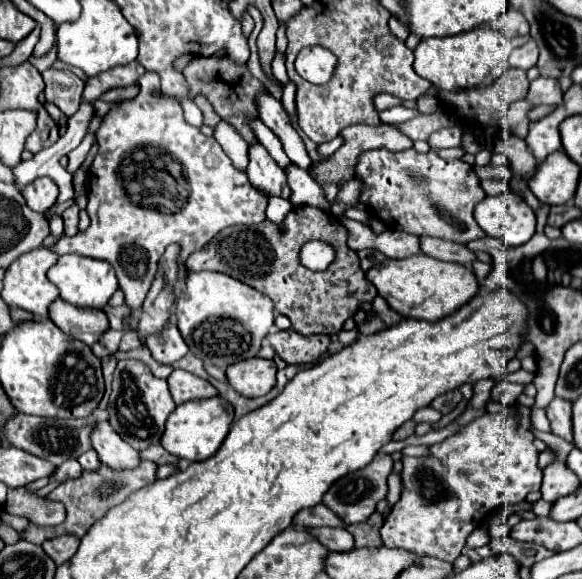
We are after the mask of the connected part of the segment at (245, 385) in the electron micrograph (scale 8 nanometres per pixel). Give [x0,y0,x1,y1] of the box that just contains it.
[226,358,276,398]

